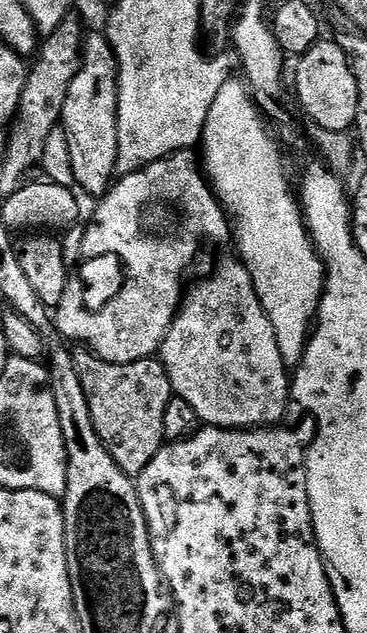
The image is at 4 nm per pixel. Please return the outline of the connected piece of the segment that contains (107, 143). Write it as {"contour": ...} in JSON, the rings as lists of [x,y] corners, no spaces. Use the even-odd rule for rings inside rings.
{"contour":[[[104,32],[89,33],[85,38],[85,54],[81,57],[79,75],[67,91],[67,103],[63,103],[60,128],[71,147],[71,167],[75,171],[76,188],[100,199],[109,192],[117,172],[117,60],[109,38]]]}

